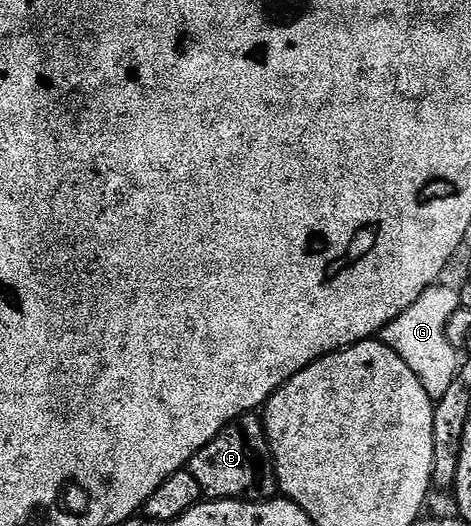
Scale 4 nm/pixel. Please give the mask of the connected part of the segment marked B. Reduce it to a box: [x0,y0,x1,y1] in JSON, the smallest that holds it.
[190,413,277,502]

